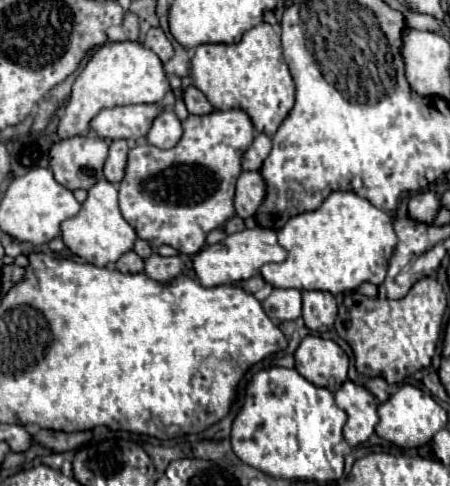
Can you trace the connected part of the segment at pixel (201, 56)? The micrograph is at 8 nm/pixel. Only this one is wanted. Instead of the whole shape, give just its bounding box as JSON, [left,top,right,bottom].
[191,22,295,134]

